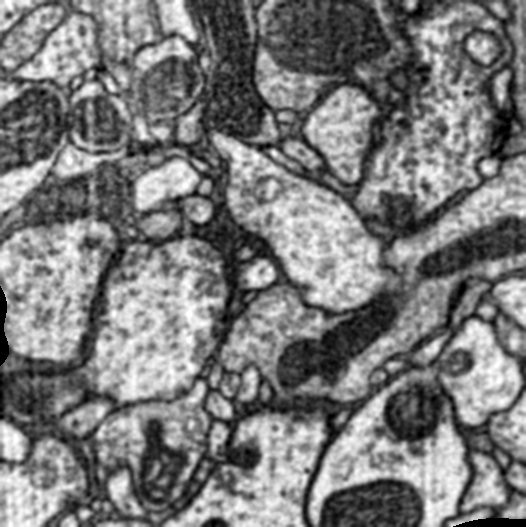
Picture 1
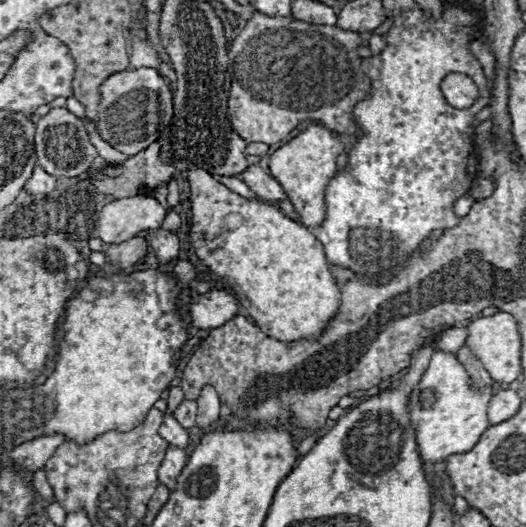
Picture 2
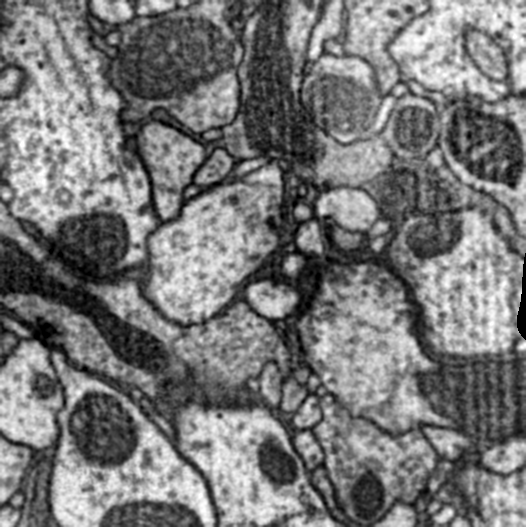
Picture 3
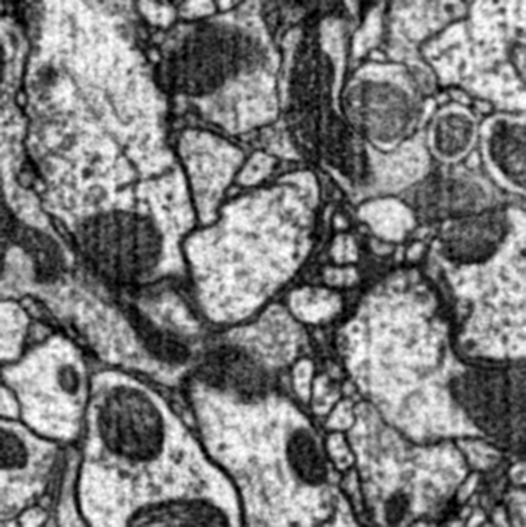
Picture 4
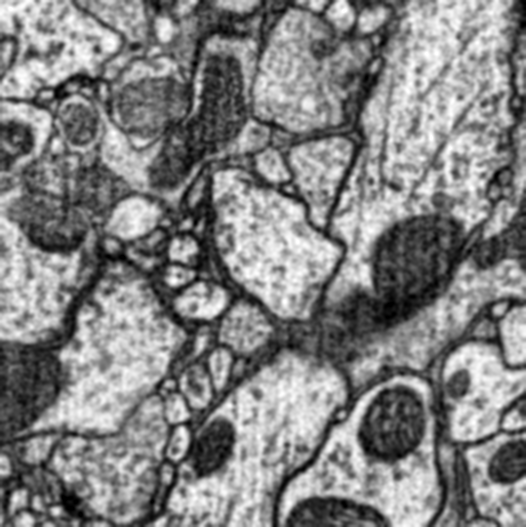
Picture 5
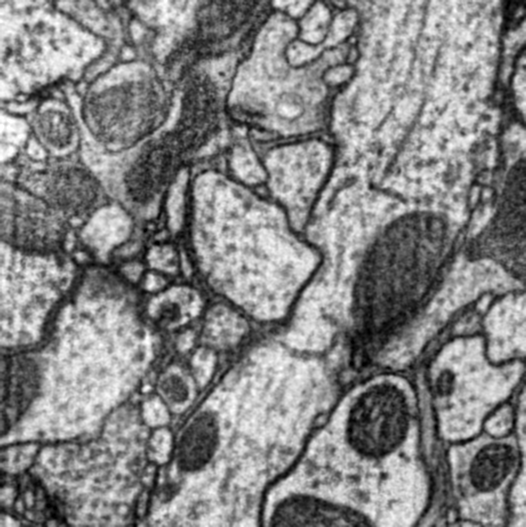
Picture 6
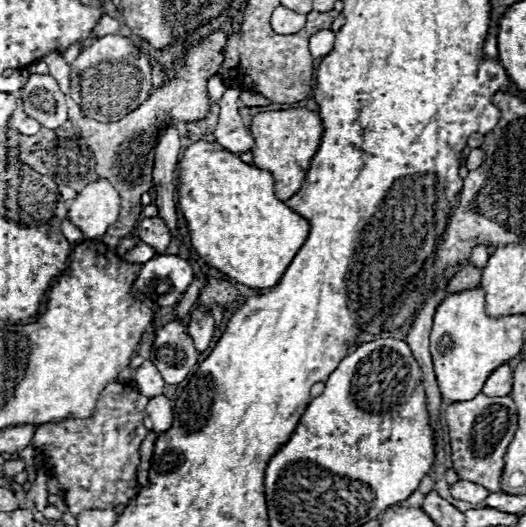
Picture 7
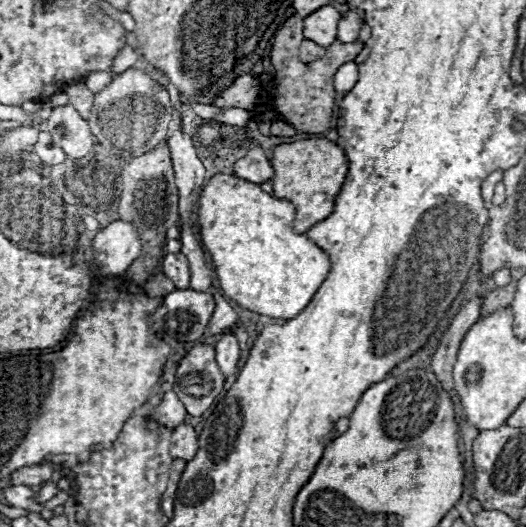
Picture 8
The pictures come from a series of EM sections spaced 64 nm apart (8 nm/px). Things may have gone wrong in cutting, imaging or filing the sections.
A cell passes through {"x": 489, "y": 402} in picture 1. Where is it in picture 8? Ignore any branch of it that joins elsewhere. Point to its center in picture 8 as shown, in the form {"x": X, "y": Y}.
{"x": 495, "y": 371}

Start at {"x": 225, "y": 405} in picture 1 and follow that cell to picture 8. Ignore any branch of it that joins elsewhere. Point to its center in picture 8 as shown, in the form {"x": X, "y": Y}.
{"x": 172, "y": 412}

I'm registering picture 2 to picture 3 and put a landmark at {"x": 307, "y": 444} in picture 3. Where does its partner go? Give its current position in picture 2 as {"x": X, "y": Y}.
{"x": 171, "y": 459}

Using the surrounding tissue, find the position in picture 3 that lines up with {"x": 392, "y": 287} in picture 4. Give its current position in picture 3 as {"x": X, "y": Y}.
{"x": 358, "y": 282}

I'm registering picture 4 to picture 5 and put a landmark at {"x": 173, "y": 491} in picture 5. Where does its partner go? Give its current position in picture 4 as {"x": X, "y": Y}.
{"x": 343, "y": 497}

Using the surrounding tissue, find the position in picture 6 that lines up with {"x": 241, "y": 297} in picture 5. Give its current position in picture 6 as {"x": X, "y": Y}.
{"x": 222, "y": 300}

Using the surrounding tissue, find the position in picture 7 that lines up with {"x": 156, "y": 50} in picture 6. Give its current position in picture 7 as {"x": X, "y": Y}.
{"x": 143, "y": 21}

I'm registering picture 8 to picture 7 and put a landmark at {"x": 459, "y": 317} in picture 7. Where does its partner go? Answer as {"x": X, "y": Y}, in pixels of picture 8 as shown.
{"x": 484, "y": 347}

